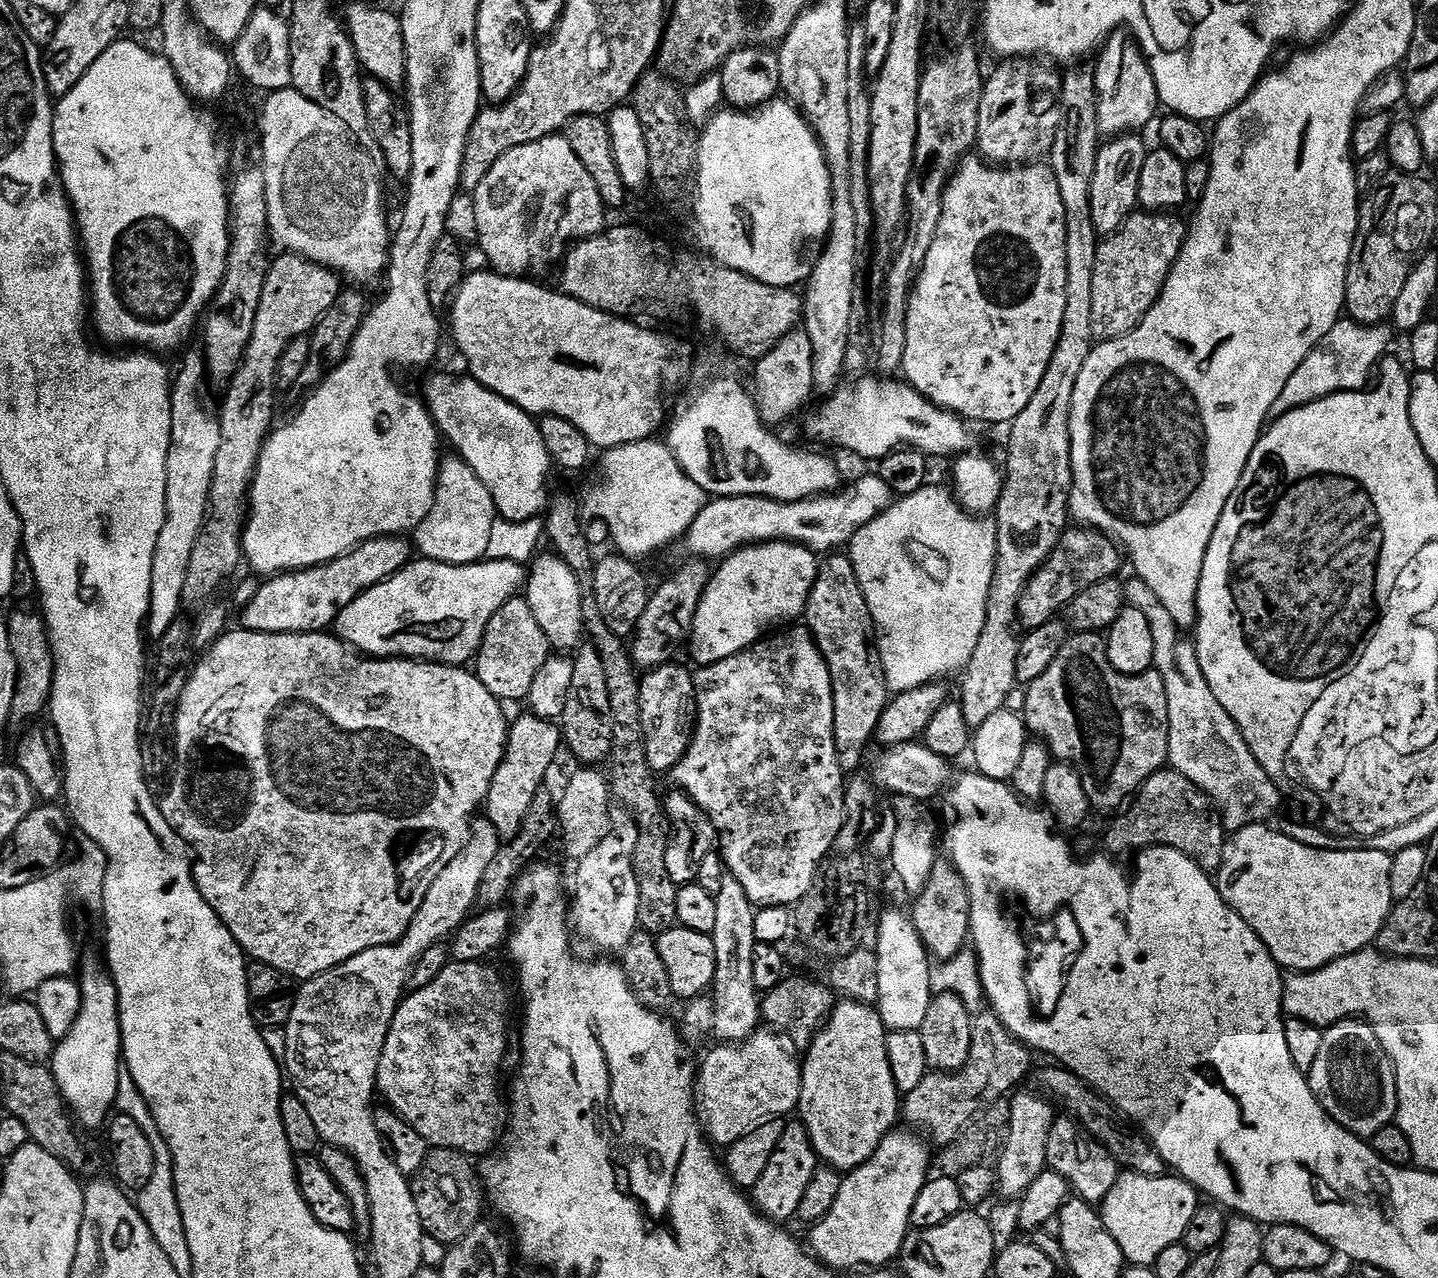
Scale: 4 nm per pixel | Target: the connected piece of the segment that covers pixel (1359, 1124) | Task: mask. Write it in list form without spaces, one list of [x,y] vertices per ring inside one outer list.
[[[1363,1019],[1339,1020],[1332,1027],[1323,1029],[1323,1034],[1322,1050],[1318,1053],[1312,1069],[1306,1073],[1312,1093],[1316,1095],[1321,1106],[1328,1111],[1329,1116],[1340,1123],[1347,1132],[1353,1132],[1361,1138],[1371,1138],[1374,1134],[1378,1134],[1378,1130],[1382,1130],[1382,1126],[1393,1123],[1396,1119],[1398,1090],[1394,1066],[1386,1050],[1382,1050],[1374,1030]]]

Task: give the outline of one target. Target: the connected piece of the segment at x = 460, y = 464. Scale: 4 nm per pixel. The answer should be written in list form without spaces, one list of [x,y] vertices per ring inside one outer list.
[[[458,454],[445,455],[436,475],[436,499],[430,514],[416,527],[414,548],[423,559],[443,564],[478,564],[487,557],[491,530],[498,519],[494,498]]]

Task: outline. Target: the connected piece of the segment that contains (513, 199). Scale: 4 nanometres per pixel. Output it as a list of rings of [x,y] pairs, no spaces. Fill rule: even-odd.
[[[562,135],[543,136],[541,140],[526,142],[522,146],[514,146],[494,166],[490,166],[490,174],[482,178],[472,200],[472,216],[476,219],[476,236],[480,239],[480,248],[489,260],[491,267],[501,276],[527,277],[528,272],[540,272],[552,263],[563,261],[566,249],[578,240],[586,240],[591,236],[599,236],[605,231],[604,215],[606,209],[598,194],[598,186],[594,186],[594,178],[590,178],[590,170],[582,166],[582,158],[574,154],[574,146]]]

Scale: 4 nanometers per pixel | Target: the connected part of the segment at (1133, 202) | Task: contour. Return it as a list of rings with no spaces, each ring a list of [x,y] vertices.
[[[1125,134],[1101,143],[1094,162],[1094,182],[1090,182],[1090,214],[1101,237],[1107,238],[1117,232],[1128,217],[1137,211],[1138,178],[1142,178],[1142,166],[1150,151],[1144,145],[1143,135]]]

